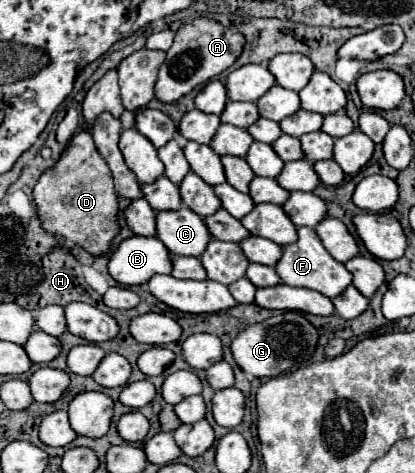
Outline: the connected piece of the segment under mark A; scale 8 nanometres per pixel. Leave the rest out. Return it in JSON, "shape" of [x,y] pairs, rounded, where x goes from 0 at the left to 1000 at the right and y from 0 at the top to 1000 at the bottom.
{"shape":[[[482,36],[458,53],[443,53],[424,66],[419,95],[400,112],[400,129],[386,142],[376,171],[376,214],[386,218],[424,218],[434,205],[453,201],[477,180],[496,180],[511,163],[545,150],[583,112],[588,78],[554,57],[530,53],[525,44]]]}

